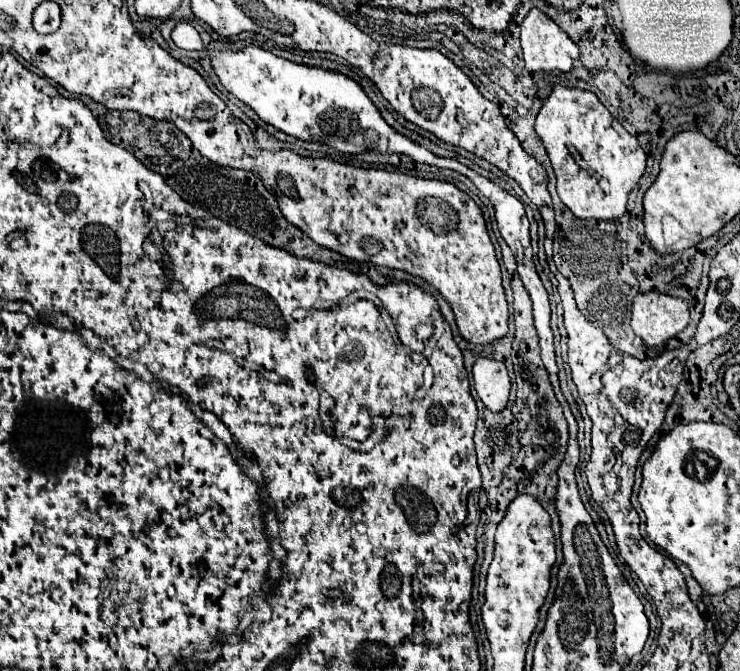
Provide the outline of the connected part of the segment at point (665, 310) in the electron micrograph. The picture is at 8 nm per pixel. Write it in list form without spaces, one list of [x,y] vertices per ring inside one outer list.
[[[656,290],[636,294],[632,304],[632,330],[646,346],[660,346],[682,332],[690,322],[688,304],[682,298]]]

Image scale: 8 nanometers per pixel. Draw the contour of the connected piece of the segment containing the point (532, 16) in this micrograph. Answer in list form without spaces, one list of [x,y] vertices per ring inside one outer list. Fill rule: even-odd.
[[[532,8],[522,22],[522,52],[528,72],[568,72],[578,60],[578,46],[538,8]]]

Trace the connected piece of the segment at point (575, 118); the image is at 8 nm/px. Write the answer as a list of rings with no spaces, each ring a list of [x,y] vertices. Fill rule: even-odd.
[[[560,84],[554,86],[552,94],[546,98],[536,118],[536,134],[542,138],[542,144],[556,172],[558,194],[576,218],[614,220],[626,212],[628,194],[646,172],[646,152],[640,148],[638,140],[632,134],[628,134],[626,128],[600,104],[596,94],[578,88],[566,88]]]

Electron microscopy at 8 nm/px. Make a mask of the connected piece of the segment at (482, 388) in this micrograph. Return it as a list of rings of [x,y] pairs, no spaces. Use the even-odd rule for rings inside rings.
[[[478,358],[472,368],[472,376],[474,388],[484,406],[492,412],[504,410],[510,394],[510,378],[506,366],[492,358]]]

